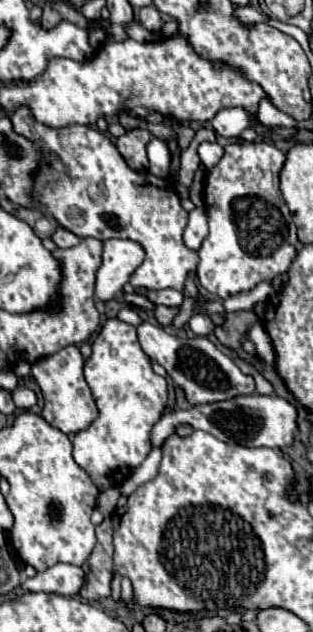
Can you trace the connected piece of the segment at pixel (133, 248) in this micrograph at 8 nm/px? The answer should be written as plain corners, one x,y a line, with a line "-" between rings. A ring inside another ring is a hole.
106,239
102,249
102,265
96,271
96,297
100,301
114,299
142,261
144,249
138,243

